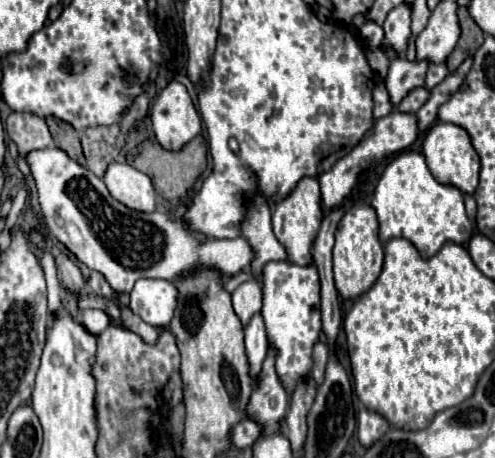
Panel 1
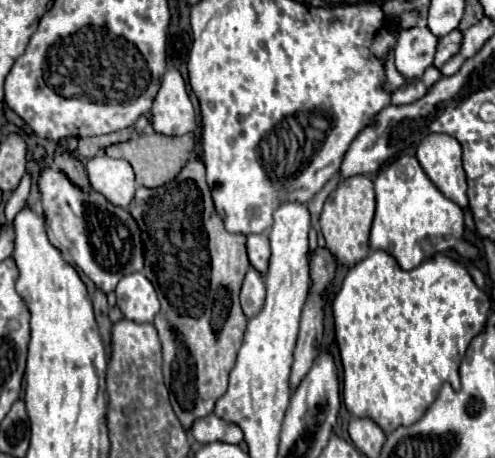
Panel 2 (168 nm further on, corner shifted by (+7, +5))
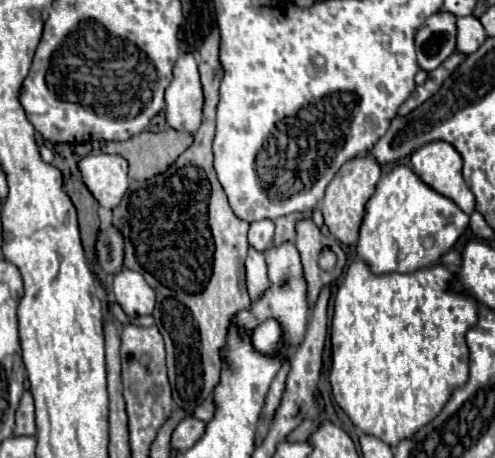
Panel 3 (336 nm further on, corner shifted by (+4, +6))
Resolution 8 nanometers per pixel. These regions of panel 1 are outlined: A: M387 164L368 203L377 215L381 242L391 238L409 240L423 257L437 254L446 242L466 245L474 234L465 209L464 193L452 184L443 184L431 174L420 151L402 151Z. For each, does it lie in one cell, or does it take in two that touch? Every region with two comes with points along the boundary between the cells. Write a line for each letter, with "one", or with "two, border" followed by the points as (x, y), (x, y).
A: one

